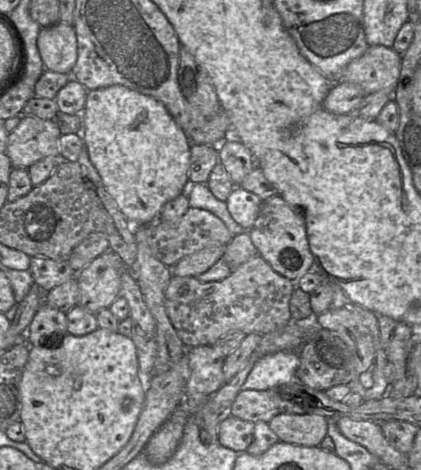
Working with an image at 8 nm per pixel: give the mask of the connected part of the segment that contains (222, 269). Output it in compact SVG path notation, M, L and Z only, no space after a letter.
M249 232L233 236L222 257L206 272L196 278L203 283L221 281L234 273L240 265L257 256L259 251L250 239Z

